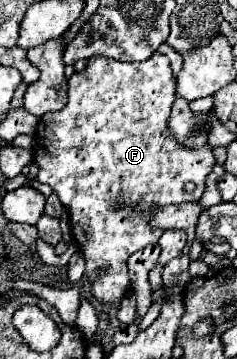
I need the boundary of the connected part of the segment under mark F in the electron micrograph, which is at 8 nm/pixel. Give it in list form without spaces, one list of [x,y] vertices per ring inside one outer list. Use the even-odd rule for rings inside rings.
[[[154,53],[142,63],[122,63],[108,57],[92,57],[88,59],[86,71],[74,73],[68,79],[68,105],[62,111],[42,115],[36,129],[36,141],[32,145],[34,163],[38,165],[36,179],[50,185],[68,211],[74,241],[86,259],[86,275],[92,297],[100,303],[114,305],[114,309],[118,309],[122,297],[132,291],[128,257],[148,243],[158,243],[160,235],[164,233],[162,229],[152,229],[146,217],[130,213],[130,205],[146,209],[146,205],[162,207],[198,201],[204,191],[204,181],[216,165],[210,145],[186,151],[186,147],[180,145],[168,131],[174,87],[176,79],[172,75],[170,61],[166,61],[166,57],[160,53]],[[188,181],[196,185],[192,193],[184,191]]]

